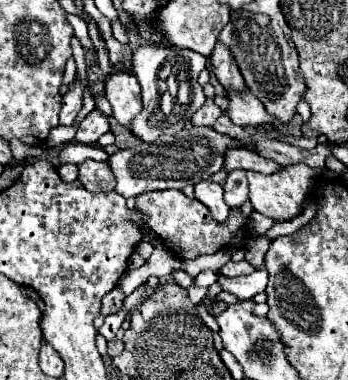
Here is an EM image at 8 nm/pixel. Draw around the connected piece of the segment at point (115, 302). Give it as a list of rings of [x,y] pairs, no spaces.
[[[116,286],[112,292],[108,292],[104,298],[102,298],[102,310],[100,314],[102,316],[110,316],[114,312],[118,312],[122,308],[122,302],[124,302],[126,294],[120,290],[120,286]]]

